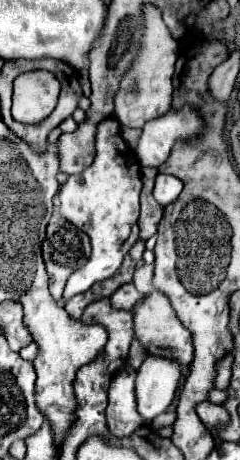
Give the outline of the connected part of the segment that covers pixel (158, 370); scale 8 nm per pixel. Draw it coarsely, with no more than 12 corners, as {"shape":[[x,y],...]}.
{"shape":[[147,355],[137,369],[137,411],[149,423],[173,403],[177,359]]}

